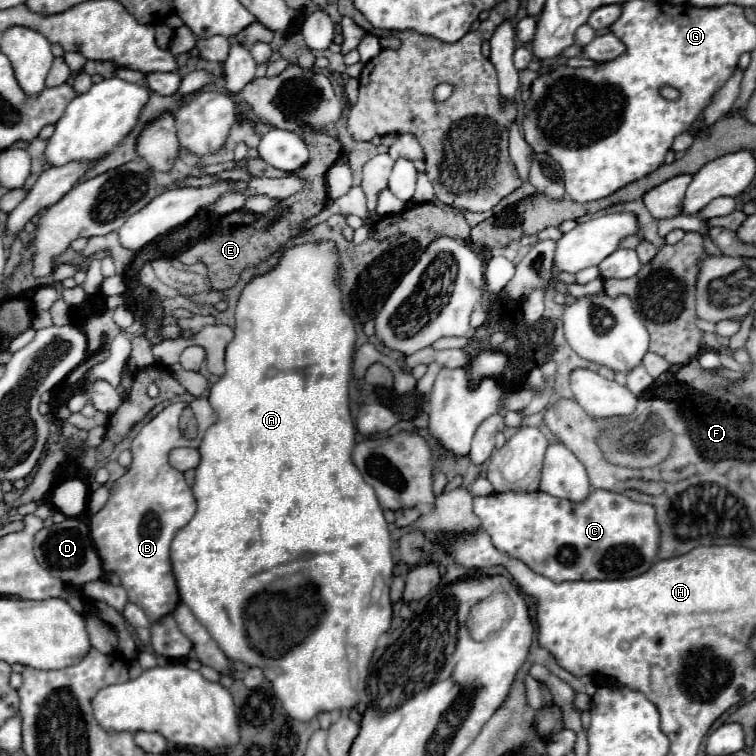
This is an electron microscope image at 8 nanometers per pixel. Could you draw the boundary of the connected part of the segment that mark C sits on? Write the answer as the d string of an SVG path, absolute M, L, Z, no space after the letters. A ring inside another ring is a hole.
M593 490L583 502L555 498L547 492L491 494L475 498L475 514L497 550L519 558L553 582L645 574L657 560L661 542L655 508L609 490Z

